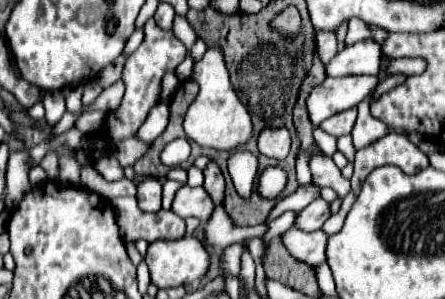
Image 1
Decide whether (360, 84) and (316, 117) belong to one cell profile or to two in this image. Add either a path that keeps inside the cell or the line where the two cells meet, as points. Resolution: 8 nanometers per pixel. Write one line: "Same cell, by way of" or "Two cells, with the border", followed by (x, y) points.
Same cell, by way of (341, 98), (319, 109)

